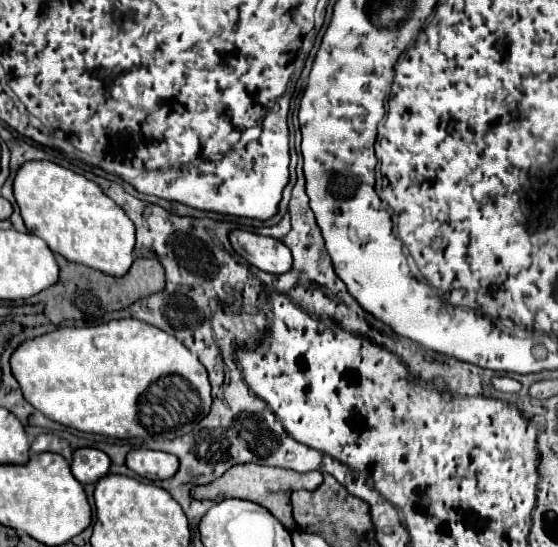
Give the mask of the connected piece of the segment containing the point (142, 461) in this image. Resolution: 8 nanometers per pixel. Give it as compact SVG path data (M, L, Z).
M133 449L127 455L127 467L133 469L143 479L161 481L161 479L169 479L175 475L175 471L179 469L179 459L163 451Z

